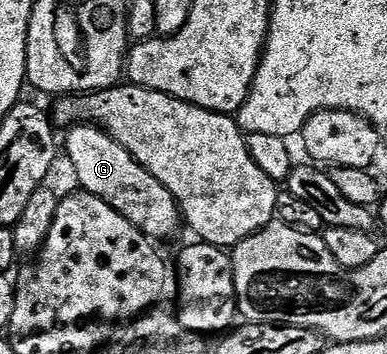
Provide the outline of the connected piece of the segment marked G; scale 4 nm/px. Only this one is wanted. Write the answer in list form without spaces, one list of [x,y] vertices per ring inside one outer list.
[[[78,123],[66,133],[63,149],[75,165],[84,192],[103,198],[150,239],[169,237],[177,228],[182,228],[180,205],[174,196],[108,132],[92,123]]]

